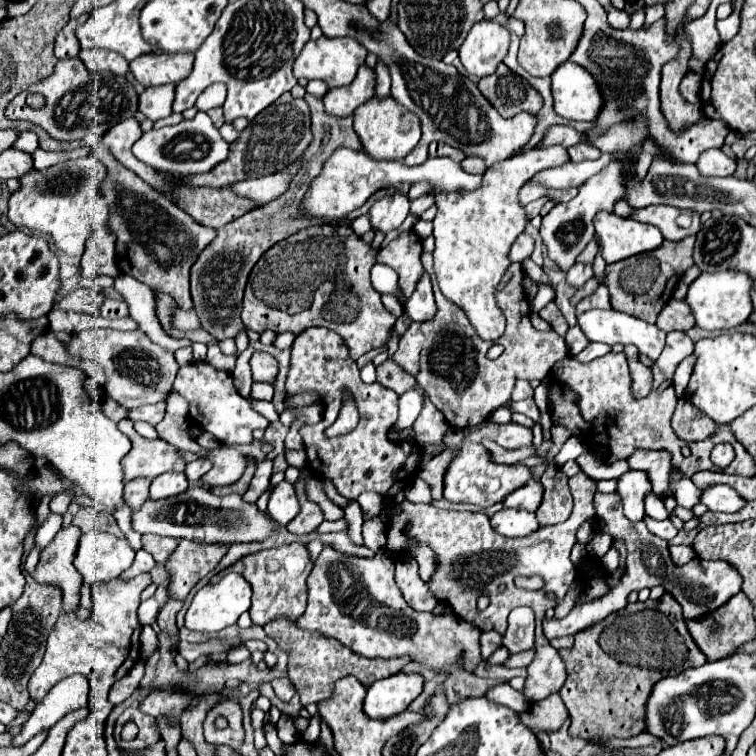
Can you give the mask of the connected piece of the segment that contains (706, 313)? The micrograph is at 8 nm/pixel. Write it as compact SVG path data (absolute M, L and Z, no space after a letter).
M721 271L721 273L701 273L687 291L685 303L691 307L695 315L695 323L701 329L715 331L715 329L733 329L749 319L753 313L753 305L749 299L751 279L745 277L741 271Z

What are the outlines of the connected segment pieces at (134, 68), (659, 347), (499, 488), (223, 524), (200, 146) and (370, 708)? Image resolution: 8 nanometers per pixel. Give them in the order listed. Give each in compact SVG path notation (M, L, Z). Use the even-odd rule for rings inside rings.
M159 53L143 55L129 63L131 73L143 87L157 87L167 83L179 83L191 73L193 55L191 53Z
M591 309L579 315L577 321L591 341L607 345L635 345L639 353L645 353L651 361L657 361L665 347L667 333L643 319L629 317L629 313Z
M463 441L461 453L449 465L449 473L445 475L445 497L453 503L473 503L479 507L491 507L503 501L509 493L523 487L529 479L533 479L533 469L527 465L507 465L495 463L491 453L483 445L471 445Z
M193 485L185 493L165 501L147 499L141 511L133 513L133 529L141 535L157 533L167 537L183 537L203 545L235 545L269 539L277 531L277 523L265 511L259 511L255 503L247 503L237 493L219 497L207 487Z
M199 111L193 119L181 121L179 125L173 127L163 127L163 129L151 129L141 135L141 139L135 141L133 145L133 155L151 165L157 171L171 173L171 175L189 175L189 173L205 173L213 169L219 161L223 161L229 153L229 143L223 141L215 125L211 123L209 115Z
M397 673L387 679L379 679L367 689L363 711L371 719L387 719L409 707L413 699L423 691L421 675Z

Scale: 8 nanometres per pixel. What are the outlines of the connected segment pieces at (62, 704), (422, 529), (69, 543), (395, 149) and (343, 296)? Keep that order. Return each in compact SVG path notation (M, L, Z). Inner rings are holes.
M81 673L69 675L63 681L59 681L55 687L51 687L45 699L35 707L31 719L23 725L21 733L13 737L13 745L15 747L23 745L35 733L49 729L65 713L79 707L87 707L87 693L89 693L89 681Z
M583 473L569 479L569 489L575 501L573 513L565 523L553 527L541 527L535 533L519 539L499 535L485 513L471 513L471 511L445 511L435 505L411 503L403 499L395 503L395 513L387 523L387 545L385 549L393 555L405 555L411 551L411 545L429 545L435 553L435 573L427 583L431 593L451 605L455 615L465 619L467 623L479 627L481 631L499 631L505 633L507 629L507 615L521 605L527 605L535 611L535 657L527 667L525 679L525 697L529 701L539 701L549 697L561 689L565 683L565 665L551 647L547 637L543 635L541 621L547 609L557 607L557 601L549 601L545 595L555 593L555 597L563 599L575 579L575 567L571 567L569 553L577 543L575 531L585 519L595 517L593 509L593 495L595 495L595 481ZM539 575L543 579L543 589L527 591L515 585L517 577L533 577ZM503 587L503 589L501 589ZM507 587L507 589L505 589ZM485 593L489 597L489 607L485 611L477 611L477 599Z
M75 525L59 531L53 543L41 553L37 571L33 573L35 581L43 585L55 585L61 591L63 613L75 613L79 607L79 589L83 579L73 565L79 537L81 529Z
M375 97L361 105L353 113L353 129L361 139L361 151L377 161L401 161L421 139L419 119L413 113L405 111L401 105L397 105L391 97Z
M313 225L305 227L279 243L275 243L269 251L261 255L253 271L249 273L241 319L247 329L263 333L265 329L273 329L277 333L291 331L301 333L307 327L327 327L339 333L349 349L349 357L357 361L363 353L375 347L383 347L387 343L389 327L395 325L395 317L383 307L381 293L377 293L371 285L369 271L375 265L375 251L371 245L363 243L351 227L347 225Z

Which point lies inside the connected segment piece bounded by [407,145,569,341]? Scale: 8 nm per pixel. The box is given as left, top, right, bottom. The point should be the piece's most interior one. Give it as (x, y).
(473, 229)

